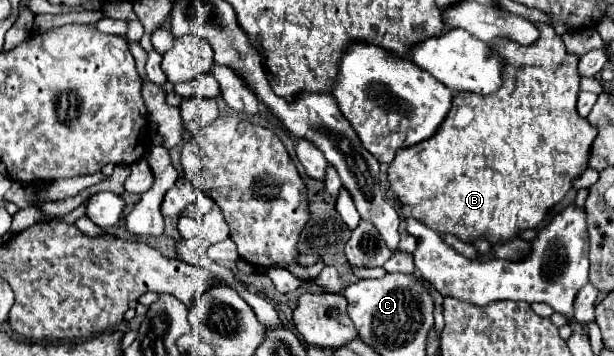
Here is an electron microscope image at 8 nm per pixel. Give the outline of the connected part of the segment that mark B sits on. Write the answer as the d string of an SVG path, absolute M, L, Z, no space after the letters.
M539 24L539 30L541 30L541 36L537 42L529 44L529 46L521 46L521 44L515 44L513 40L495 40L491 42L491 46L501 54L501 58L505 58L507 66L505 66L505 72L503 72L503 86L489 94L489 96L483 96L483 94L471 94L471 92L457 92L455 98L453 98L453 106L445 118L445 122L441 124L439 132L435 136L431 136L429 140L425 142L419 142L415 146L409 146L409 148L401 148L395 156L395 160L389 164L389 186L391 190L397 194L397 198L401 200L403 206L409 206L411 208L411 216L415 220L419 220L421 224L433 228L439 236L441 234L453 234L457 236L459 240L467 242L467 244L473 244L475 240L483 238L487 240L491 246L493 246L493 240L511 240L515 236L519 236L519 232L527 230L527 228L537 228L543 218L549 214L549 210L561 202L561 198L569 192L569 188L573 186L573 180L579 178L589 166L587 166L587 160L589 160L589 152L591 152L591 144L597 136L597 132L593 132L591 124L581 118L575 110L575 104L577 104L577 94L579 94L579 72L577 72L577 62L579 58L569 54L565 50L565 44L563 40L555 34L555 30L547 24Z

